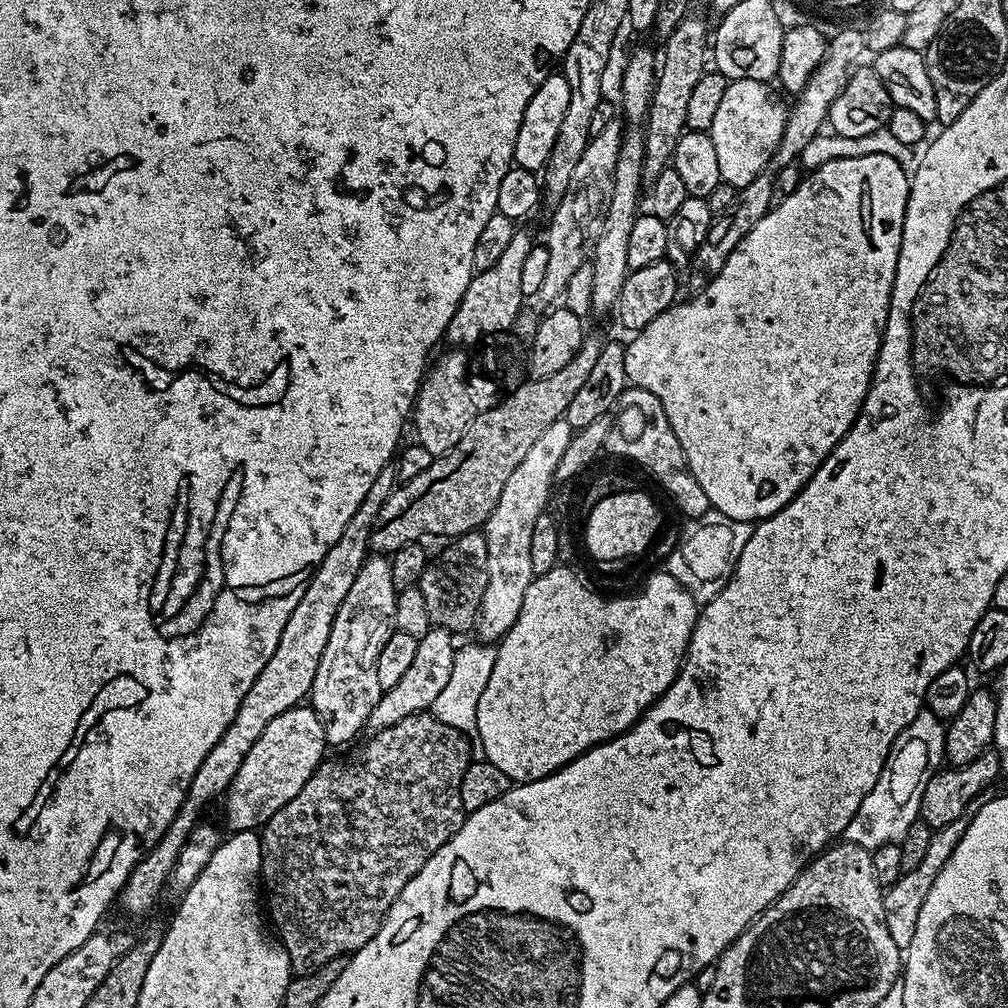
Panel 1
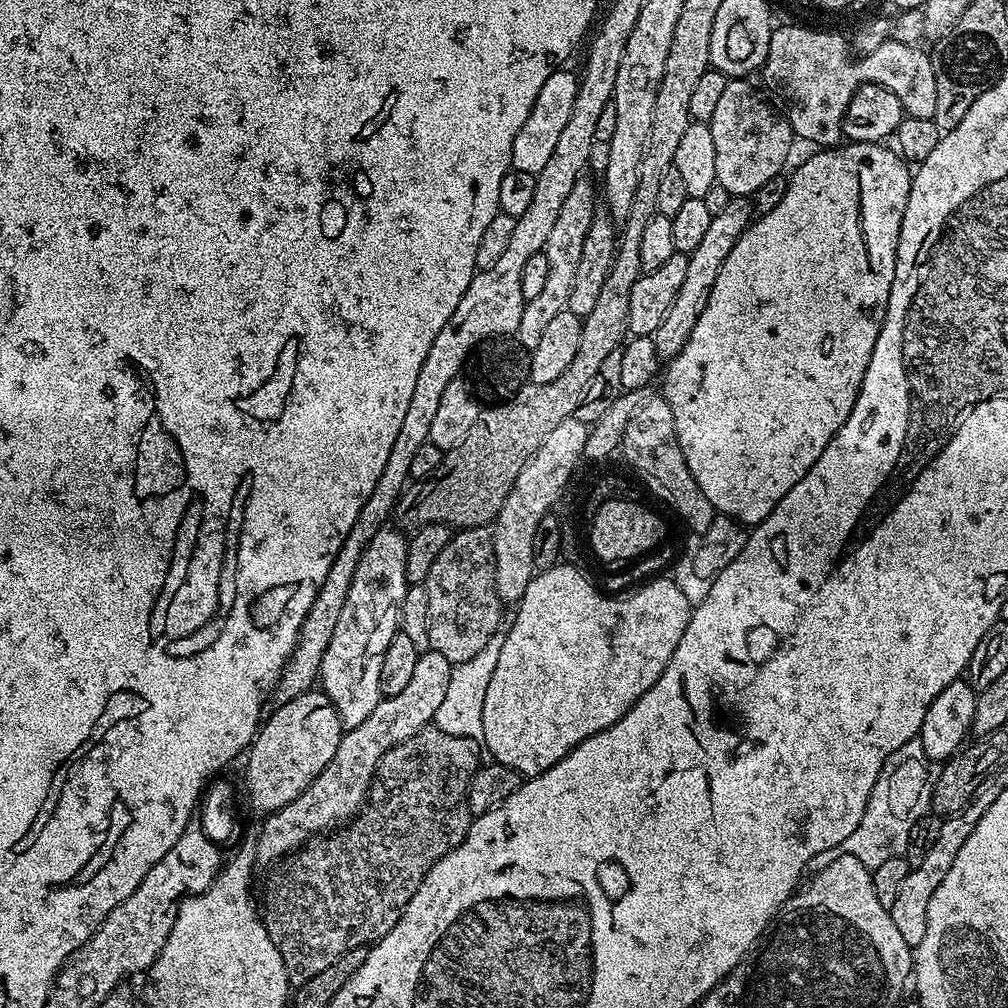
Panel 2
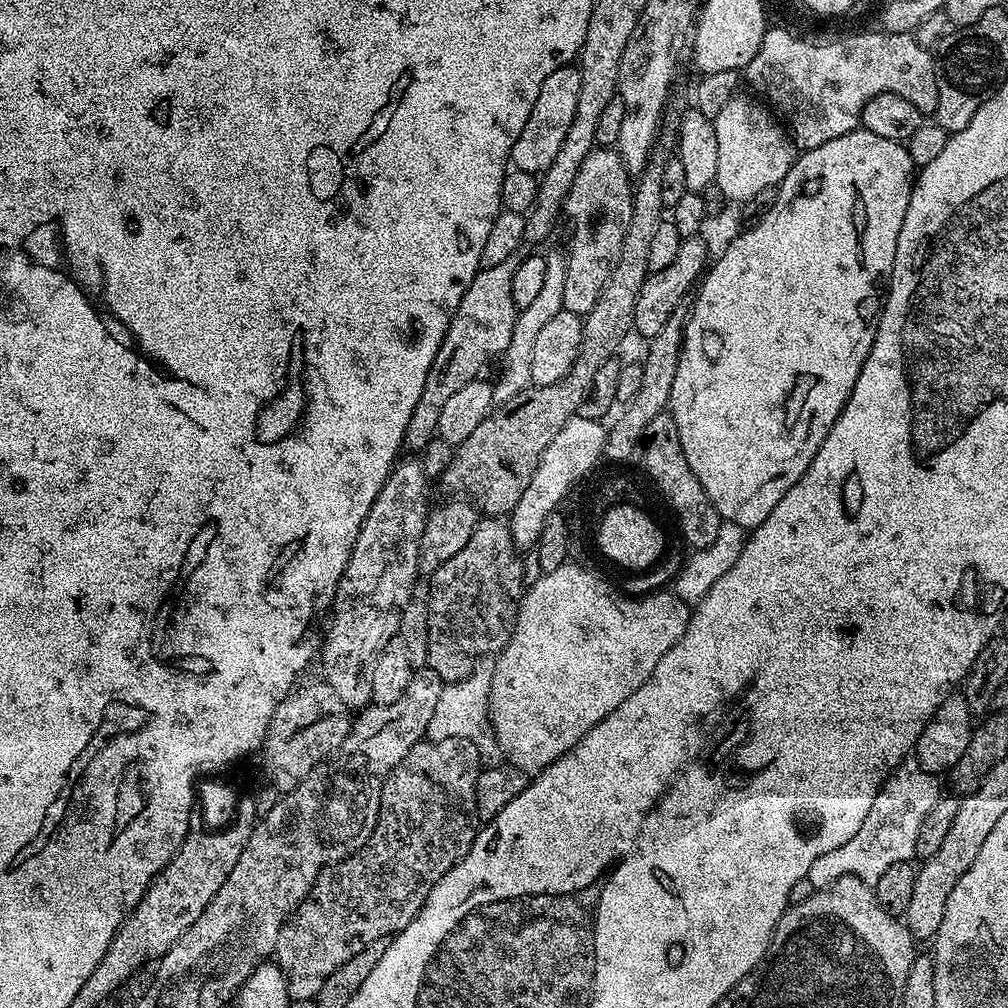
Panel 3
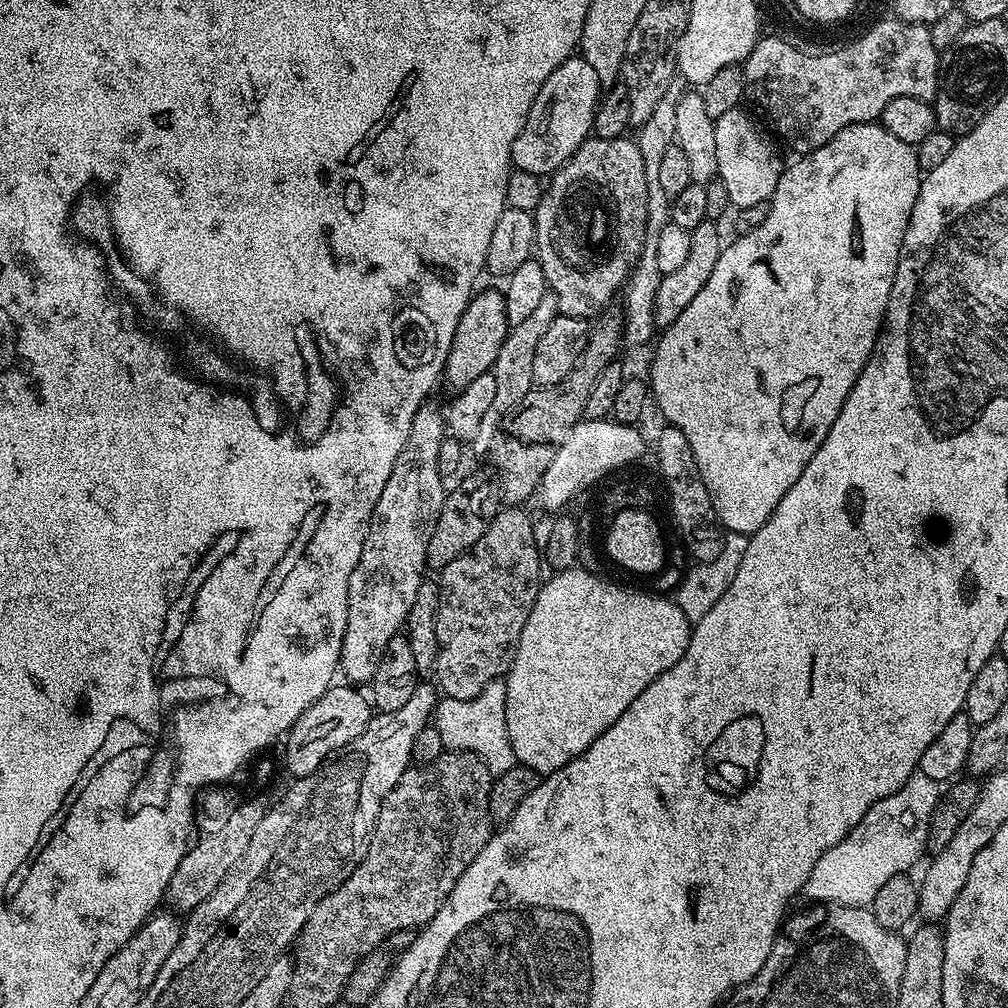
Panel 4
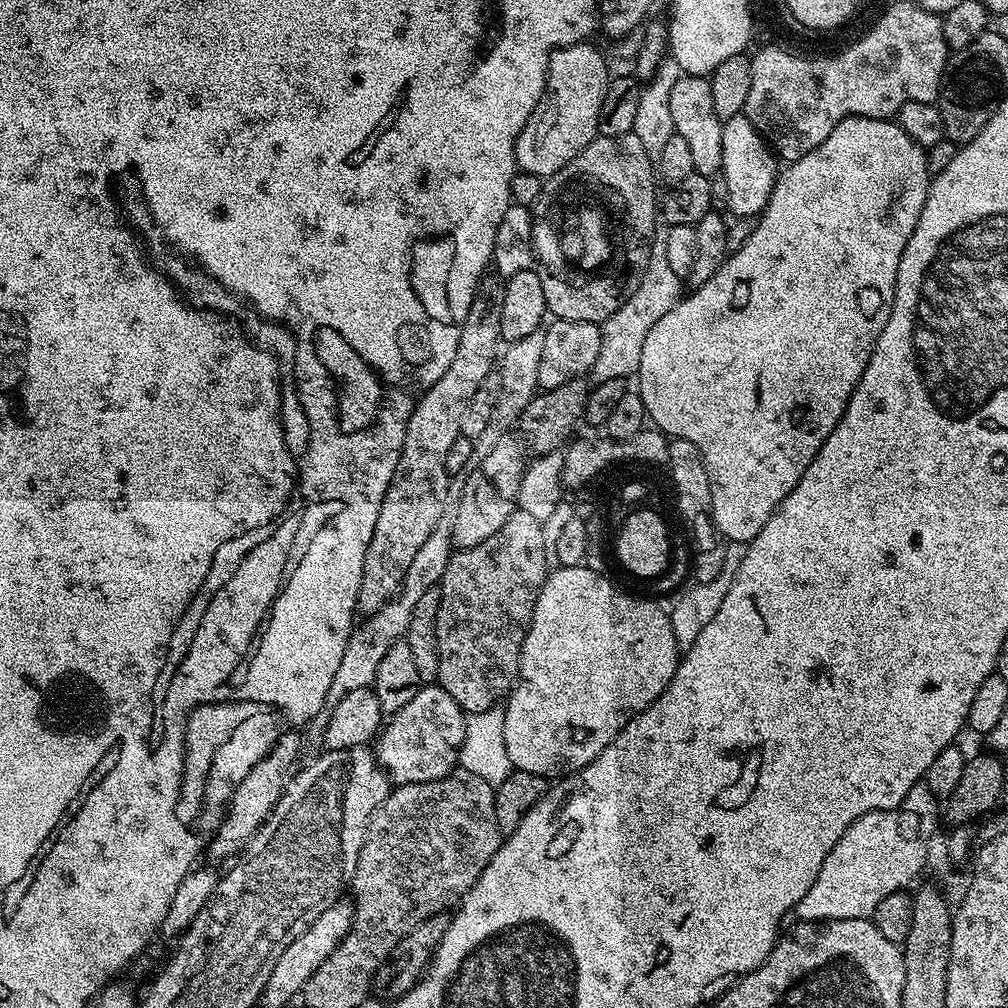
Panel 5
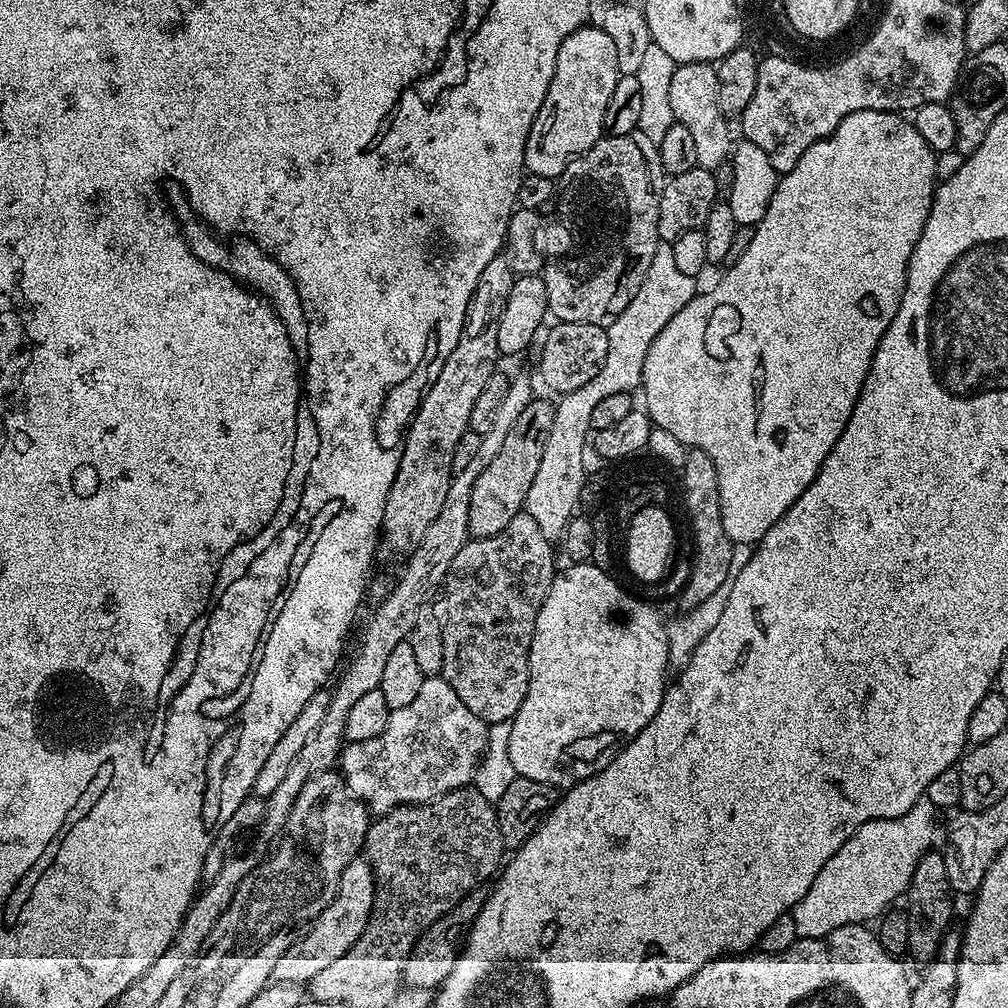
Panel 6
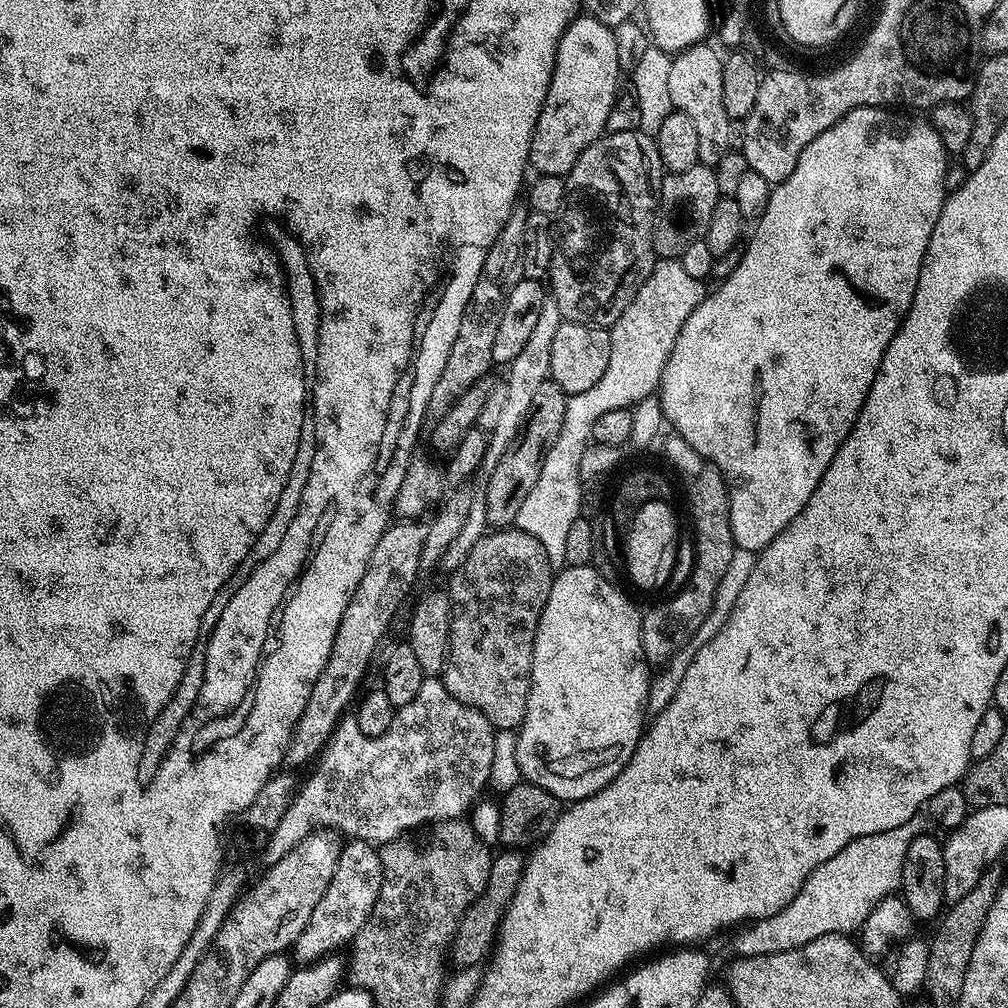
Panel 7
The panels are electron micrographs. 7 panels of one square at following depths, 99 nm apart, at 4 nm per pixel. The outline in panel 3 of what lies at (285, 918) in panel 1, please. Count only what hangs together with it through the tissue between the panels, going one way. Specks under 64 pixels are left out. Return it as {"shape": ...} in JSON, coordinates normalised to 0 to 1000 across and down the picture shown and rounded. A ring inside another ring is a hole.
{"shape":[[[422,732],[409,741],[403,748],[403,752],[399,752],[399,756],[395,756],[395,760],[391,760],[389,767],[381,773],[381,782],[377,785],[377,808],[373,814],[373,821],[369,824],[369,830],[350,849],[344,849],[336,857],[318,865],[312,875],[312,879],[307,883],[305,891],[290,904],[290,908],[286,910],[276,927],[272,952],[277,956],[280,966],[284,970],[286,986],[290,992],[313,993],[315,982],[319,982],[319,974],[323,974],[323,970],[327,970],[327,966],[331,966],[331,962],[335,962],[335,958],[339,958],[339,954],[347,954],[347,950],[351,950],[351,946],[355,946],[360,940],[367,938],[367,935],[388,931],[403,919],[407,919],[409,912],[419,903],[427,883],[431,883],[435,874],[451,859],[454,853],[463,847],[470,835],[474,824],[472,777],[477,764],[478,755],[474,740],[470,740],[470,736],[466,736],[462,732],[438,732],[438,734]]]}

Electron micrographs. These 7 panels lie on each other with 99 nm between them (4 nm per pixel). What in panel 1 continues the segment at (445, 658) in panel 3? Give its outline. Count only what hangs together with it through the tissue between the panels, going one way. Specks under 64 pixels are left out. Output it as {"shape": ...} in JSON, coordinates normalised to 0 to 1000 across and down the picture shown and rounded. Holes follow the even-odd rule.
{"shape":[[[479,527],[460,528],[445,535],[437,549],[428,553],[427,559],[419,569],[415,582],[419,585],[419,594],[423,596],[423,606],[430,620],[440,623],[449,629],[467,628],[472,622],[476,609],[478,589],[484,576],[484,551],[482,534]]]}

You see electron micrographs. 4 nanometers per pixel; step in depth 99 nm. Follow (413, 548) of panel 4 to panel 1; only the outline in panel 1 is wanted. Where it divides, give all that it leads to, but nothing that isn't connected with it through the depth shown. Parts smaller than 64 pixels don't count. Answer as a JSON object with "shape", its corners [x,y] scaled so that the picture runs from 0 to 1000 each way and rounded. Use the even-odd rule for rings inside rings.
{"shape":[[[369,550],[362,556],[359,565],[355,565],[355,573],[351,573],[347,585],[343,585],[339,601],[335,601],[335,609],[327,625],[327,637],[323,637],[323,645],[319,645],[317,650],[315,669],[312,669],[308,688],[308,700],[319,716],[321,733],[326,739],[347,737],[357,725],[362,725],[371,700],[375,700],[379,689],[375,681],[375,649],[383,633],[391,626],[393,589],[388,555],[381,550]]]}

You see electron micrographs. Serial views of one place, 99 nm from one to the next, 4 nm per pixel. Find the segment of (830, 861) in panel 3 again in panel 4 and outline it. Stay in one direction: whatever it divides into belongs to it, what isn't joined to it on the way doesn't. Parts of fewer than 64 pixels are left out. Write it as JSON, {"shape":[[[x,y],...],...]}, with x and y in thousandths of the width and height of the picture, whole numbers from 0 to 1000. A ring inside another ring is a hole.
{"shape":[[[912,764],[906,766],[890,786],[875,792],[875,796],[867,796],[867,800],[859,804],[855,815],[851,815],[851,819],[847,819],[847,823],[843,823],[843,827],[839,827],[835,835],[823,839],[823,843],[819,843],[819,847],[815,847],[812,855],[808,855],[808,863],[804,863],[804,871],[800,871],[797,879],[797,888],[802,888],[803,894],[811,897],[838,897],[848,901],[864,898],[867,887],[871,887],[878,875],[883,875],[883,871],[888,869],[904,866],[904,861],[912,855],[913,848],[918,848],[923,812],[933,794],[934,785],[932,777]]]}

